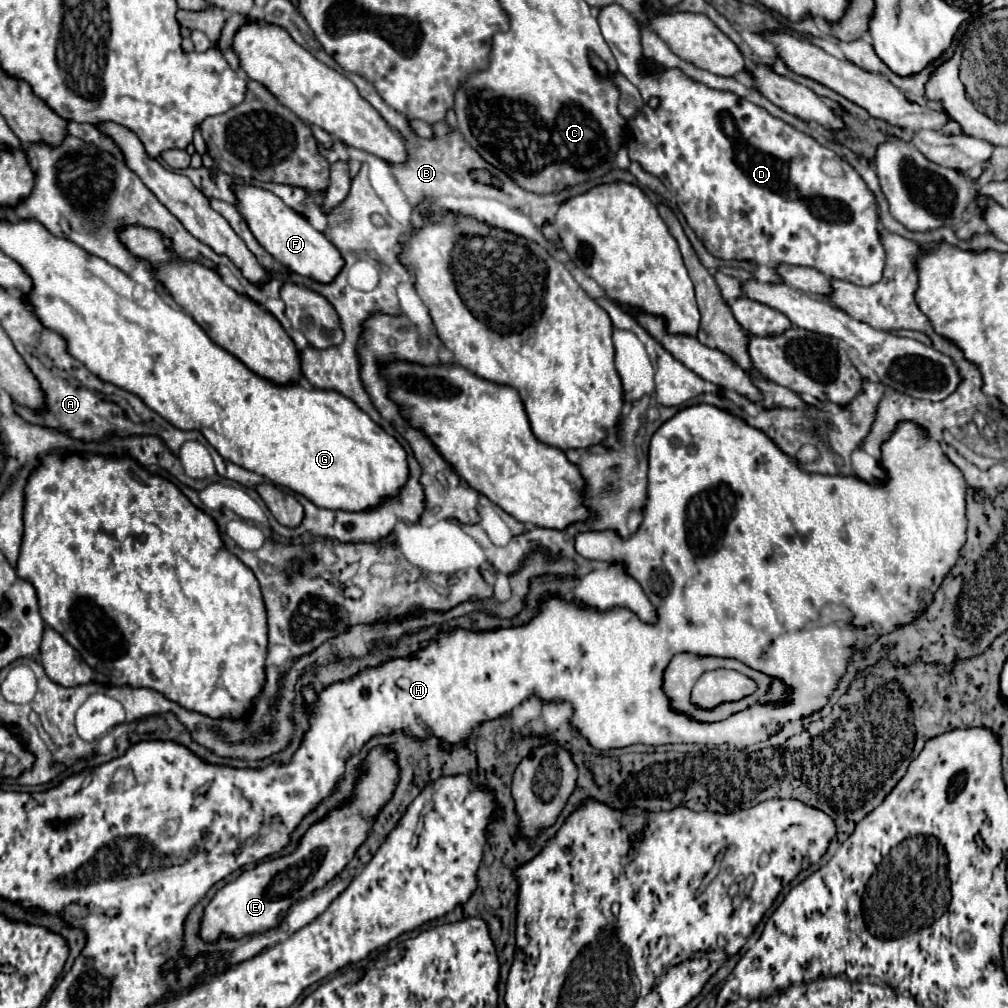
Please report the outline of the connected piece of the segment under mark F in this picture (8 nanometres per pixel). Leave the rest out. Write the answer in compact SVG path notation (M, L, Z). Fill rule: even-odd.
M244 183L234 187L234 195L238 201L236 207L248 223L252 235L280 265L320 283L330 283L340 273L344 265L340 251L320 231L316 231L300 213L284 205L284 201L276 197L272 191Z

